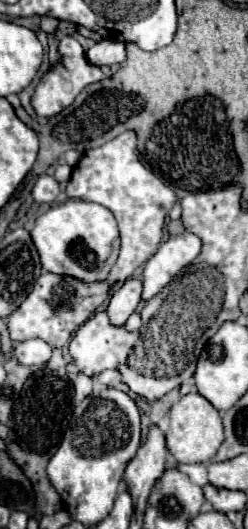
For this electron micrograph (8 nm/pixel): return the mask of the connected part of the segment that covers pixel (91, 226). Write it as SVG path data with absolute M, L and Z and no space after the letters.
M72 198L64 204L54 204L48 212L44 212L36 220L30 234L44 270L52 274L72 276L84 284L104 282L108 278L120 246L120 234L114 214L100 204Z

